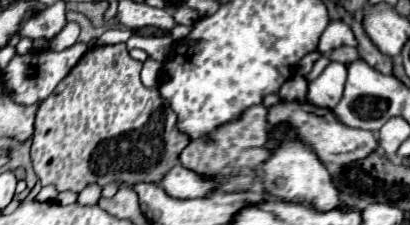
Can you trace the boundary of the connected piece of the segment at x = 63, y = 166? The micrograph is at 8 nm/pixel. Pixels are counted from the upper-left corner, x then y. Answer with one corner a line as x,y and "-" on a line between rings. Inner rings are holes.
124,43
98,45
78,61
78,65
60,81
56,91
46,97
36,113
36,131
32,137
32,163
42,185
54,185
58,191
80,193
86,185
98,183
160,183
160,179
178,163
180,151
190,139
176,129
176,115
160,99
158,87
144,87
140,81
142,63
128,55

